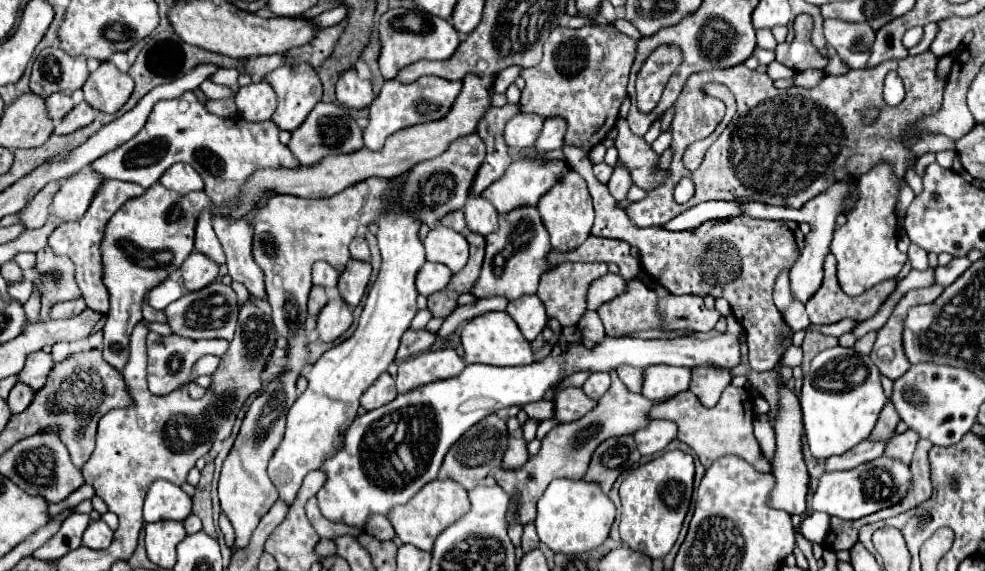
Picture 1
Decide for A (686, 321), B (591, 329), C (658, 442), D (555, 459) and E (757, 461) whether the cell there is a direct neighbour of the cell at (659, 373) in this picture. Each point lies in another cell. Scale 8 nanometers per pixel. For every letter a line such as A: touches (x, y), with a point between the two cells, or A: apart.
A: apart
B: apart
C: apart
D: touches (649, 398)
E: touches (674, 396)

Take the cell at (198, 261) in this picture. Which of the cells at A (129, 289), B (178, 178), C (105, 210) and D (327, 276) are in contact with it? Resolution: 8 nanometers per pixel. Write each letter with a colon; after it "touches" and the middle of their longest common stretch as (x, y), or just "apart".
A: touches (184, 260)
B: apart
C: apart
D: apart

